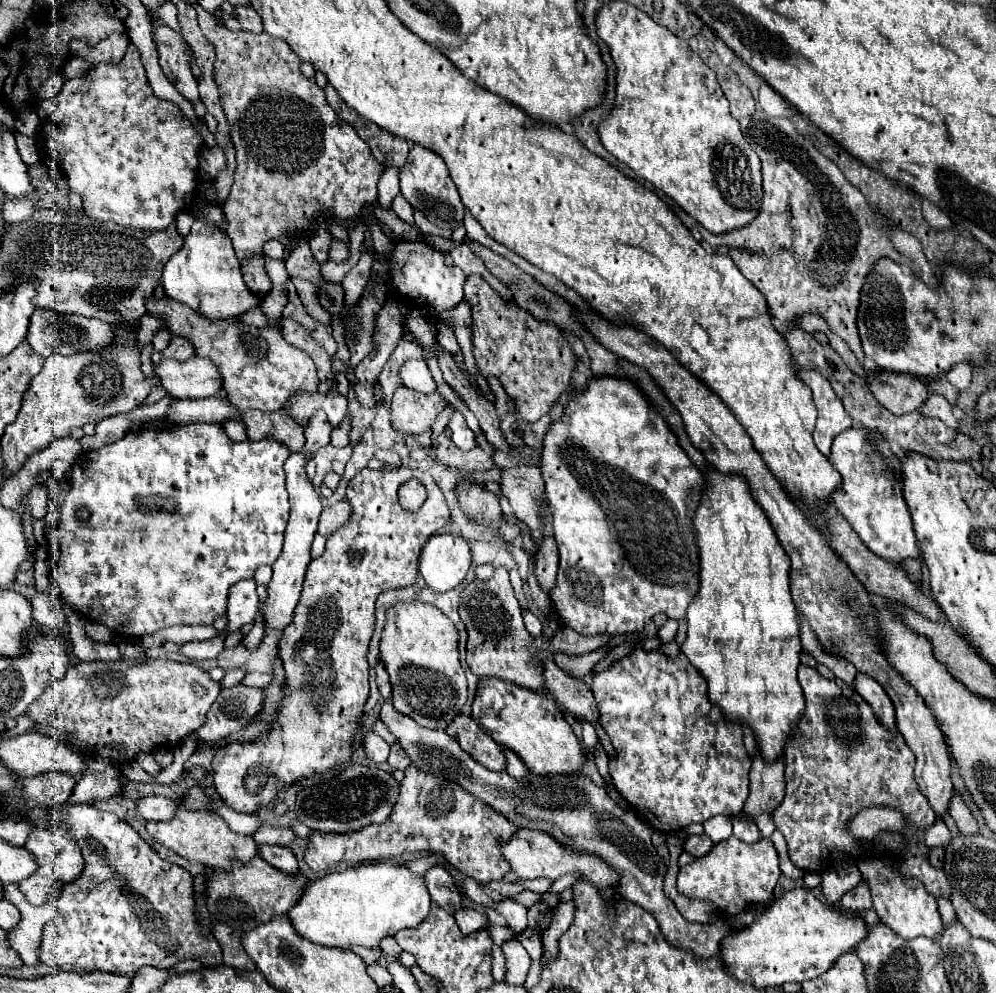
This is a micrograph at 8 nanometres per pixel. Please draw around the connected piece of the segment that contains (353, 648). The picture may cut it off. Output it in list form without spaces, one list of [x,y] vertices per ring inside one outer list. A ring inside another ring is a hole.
[[[362,469],[348,483],[346,497],[352,505],[350,521],[328,537],[326,551],[308,565],[294,619],[284,627],[282,637],[278,639],[278,655],[284,665],[284,685],[274,721],[268,725],[266,733],[252,741],[228,741],[212,759],[214,787],[222,801],[238,813],[254,813],[276,799],[278,791],[328,769],[352,763],[354,735],[362,729],[364,705],[370,697],[368,643],[374,635],[374,603],[384,591],[404,589],[416,583],[420,547],[424,547],[434,531],[442,531],[450,523],[450,509],[442,491],[428,473],[418,469]],[[412,477],[428,485],[428,497],[416,513],[402,509],[398,503],[398,487]]]

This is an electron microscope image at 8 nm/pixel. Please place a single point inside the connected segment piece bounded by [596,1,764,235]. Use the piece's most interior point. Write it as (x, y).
(672, 125)

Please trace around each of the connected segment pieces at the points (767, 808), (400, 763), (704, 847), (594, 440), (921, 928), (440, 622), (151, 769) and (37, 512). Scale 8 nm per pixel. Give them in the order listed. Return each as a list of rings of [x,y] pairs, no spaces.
[[[756,753],[750,769],[750,795],[744,803],[744,815],[748,815],[762,837],[768,837],[776,831],[772,815],[784,799],[784,759],[776,763],[764,763]]]
[[[398,743],[392,745],[390,749],[390,757],[388,757],[388,763],[392,769],[406,769],[412,761],[408,759],[408,753],[404,753],[404,749],[400,749]]]
[[[690,835],[686,841],[684,841],[684,851],[686,853],[690,853],[690,855],[694,855],[694,857],[704,857],[706,853],[710,853],[710,849],[712,849],[712,841],[710,841],[710,837],[706,837],[706,835]]]
[[[594,375],[588,379],[582,391],[574,389],[566,397],[564,413],[558,421],[554,421],[544,439],[542,439],[542,477],[544,477],[544,499],[548,509],[552,511],[552,527],[554,539],[560,551],[560,569],[558,581],[550,595],[562,623],[572,627],[580,635],[598,635],[598,633],[634,633],[642,631],[646,619],[652,619],[658,613],[666,613],[670,619],[684,619],[688,605],[694,601],[700,589],[700,549],[696,545],[696,533],[692,525],[694,507],[698,507],[702,499],[702,491],[706,489],[706,479],[702,471],[690,461],[686,451],[678,445],[676,435],[668,429],[668,423],[662,415],[658,415],[644,395],[644,391],[626,377],[612,377],[612,375]]]
[[[863,857],[858,861],[857,867],[870,885],[874,909],[884,925],[888,925],[906,941],[916,937],[928,937],[938,941],[942,937],[944,923],[938,911],[938,903],[932,895],[928,895],[928,891],[924,891],[924,885],[918,879],[896,879],[896,875],[892,875],[892,871],[888,871],[888,867],[884,867],[884,862],[880,859]]]
[[[398,601],[386,615],[386,627],[380,641],[380,657],[386,663],[386,671],[390,675],[394,707],[400,713],[412,717],[416,723],[428,729],[446,729],[454,721],[454,717],[460,715],[468,699],[468,685],[464,669],[460,665],[458,631],[454,623],[434,605],[422,601]]]
[[[142,755],[142,757],[138,759],[138,763],[140,763],[140,767],[142,767],[150,777],[158,777],[158,773],[162,771],[162,767],[156,763],[156,759],[154,759],[152,755]]]
[[[36,485],[30,495],[26,497],[26,505],[32,513],[34,519],[42,519],[46,515],[46,507],[48,507],[48,491],[46,485]]]

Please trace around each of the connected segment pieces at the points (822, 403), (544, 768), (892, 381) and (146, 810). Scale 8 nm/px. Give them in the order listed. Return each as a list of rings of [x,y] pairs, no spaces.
[[[800,371],[798,377],[812,389],[814,405],[818,409],[818,421],[814,429],[814,443],[822,455],[830,455],[830,447],[834,437],[840,431],[846,431],[852,427],[852,419],[846,415],[840,399],[836,399],[836,393],[832,391],[828,379],[824,379],[816,371]]]
[[[482,679],[472,705],[472,719],[484,731],[490,731],[498,745],[516,751],[536,775],[576,775],[586,765],[586,753],[552,697],[524,691],[524,687],[512,683],[500,683],[500,679]]]
[[[882,369],[872,371],[866,381],[876,401],[882,403],[894,415],[918,411],[928,397],[928,387],[912,375]]]
[[[150,795],[150,797],[142,797],[136,801],[138,811],[142,813],[144,819],[148,821],[172,821],[172,815],[176,815],[176,803],[168,797],[158,797],[158,795]]]

